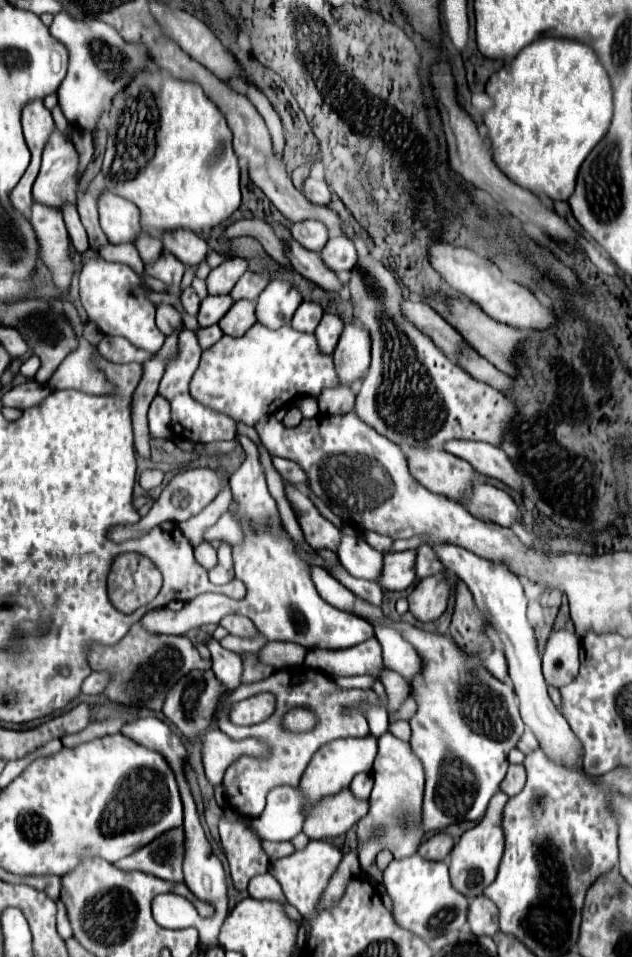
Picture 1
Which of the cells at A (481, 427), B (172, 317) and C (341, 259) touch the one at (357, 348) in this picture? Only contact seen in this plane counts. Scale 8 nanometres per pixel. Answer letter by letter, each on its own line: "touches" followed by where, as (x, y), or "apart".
A: touches (370, 349)
B: apart
C: apart

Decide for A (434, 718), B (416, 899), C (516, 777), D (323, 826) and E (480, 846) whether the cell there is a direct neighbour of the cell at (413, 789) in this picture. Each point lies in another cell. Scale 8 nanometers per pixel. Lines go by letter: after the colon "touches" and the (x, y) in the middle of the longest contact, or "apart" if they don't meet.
A: touches (424, 785)
B: touches (404, 857)
C: apart
D: touches (366, 813)
E: apart

